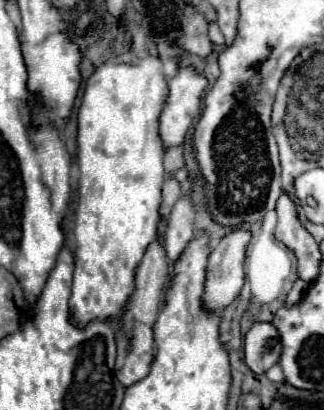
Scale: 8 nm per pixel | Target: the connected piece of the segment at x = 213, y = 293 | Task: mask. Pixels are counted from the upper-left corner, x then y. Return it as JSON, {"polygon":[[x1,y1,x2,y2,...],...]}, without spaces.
{"polygon":[[237,228,215,246,207,264,207,282,203,294,203,306,207,310,223,310,239,296,245,278,243,262,249,242,251,232]]}

